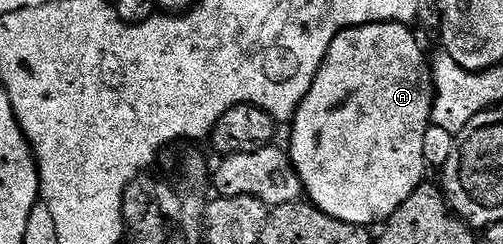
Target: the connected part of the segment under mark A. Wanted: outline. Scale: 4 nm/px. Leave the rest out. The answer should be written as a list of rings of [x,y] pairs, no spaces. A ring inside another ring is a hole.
[[[374,22],[371,26],[354,26],[350,30],[341,30],[332,40],[326,61],[318,69],[308,96],[296,111],[297,117],[303,119],[295,120],[295,130],[290,134],[290,163],[298,174],[305,197],[328,217],[356,226],[362,226],[365,222],[370,228],[377,222],[378,226],[387,221],[387,211],[382,211],[386,206],[386,198],[382,194],[374,198],[374,206],[378,209],[375,214],[368,215],[366,221],[358,215],[366,206],[365,196],[358,194],[358,174],[372,169],[377,158],[386,161],[386,178],[391,188],[402,190],[391,200],[391,211],[400,208],[427,177],[428,152],[424,148],[424,138],[426,130],[431,127],[435,92],[434,84],[428,77],[427,55],[418,51],[418,42],[414,36],[416,34],[413,29],[410,31],[410,28],[397,22]]]

